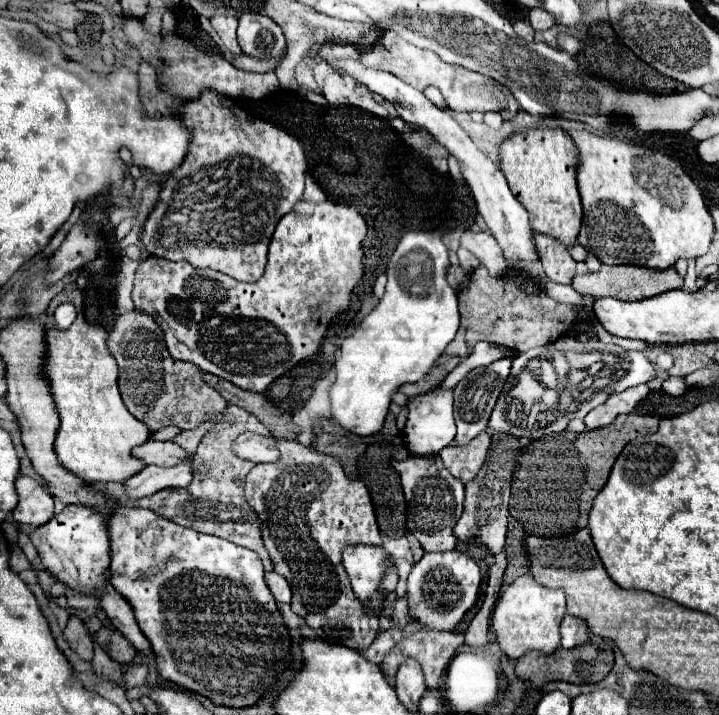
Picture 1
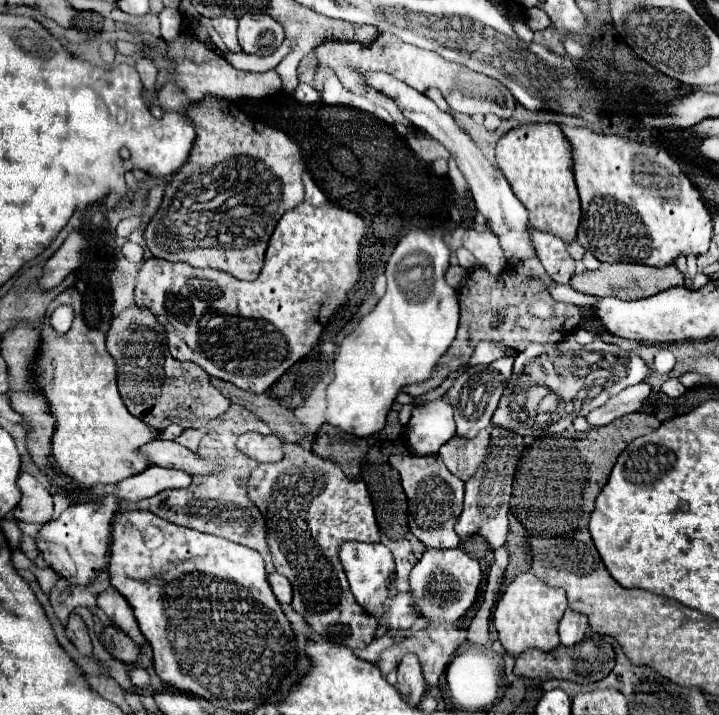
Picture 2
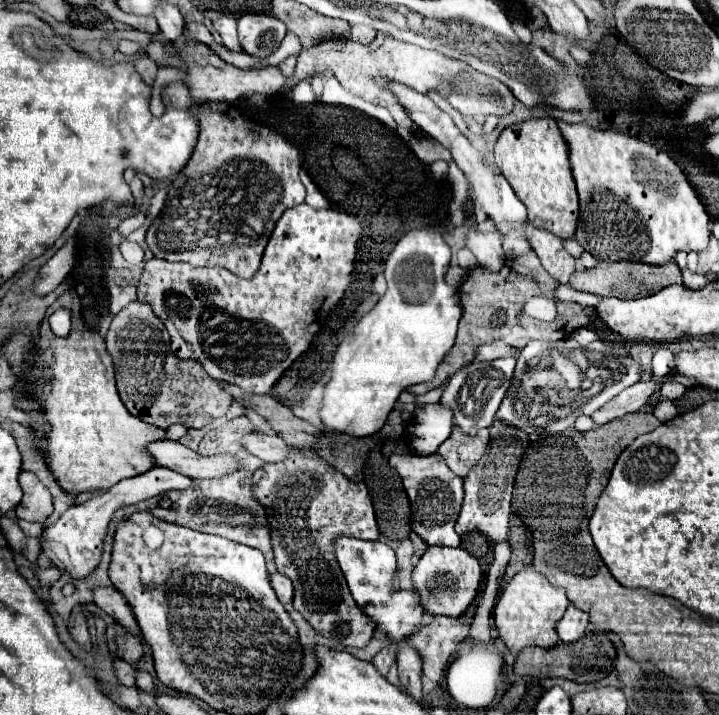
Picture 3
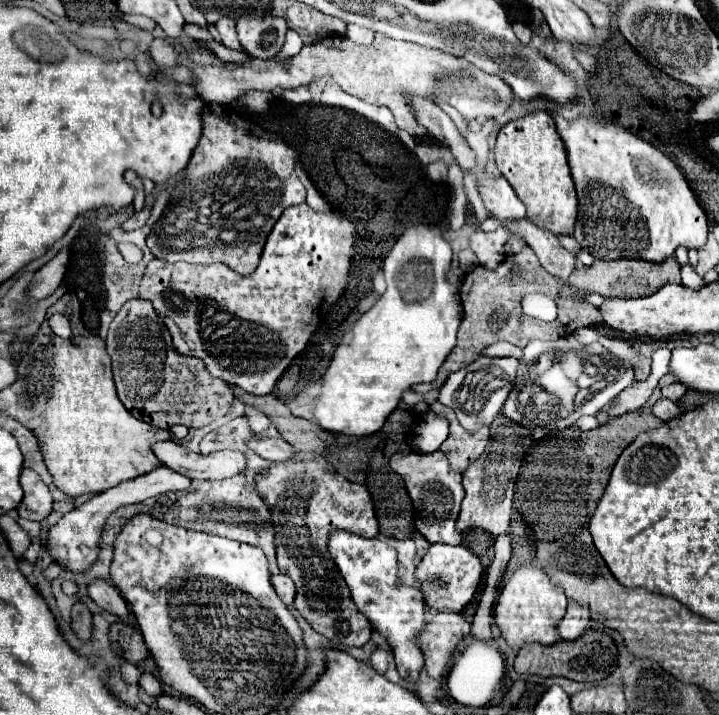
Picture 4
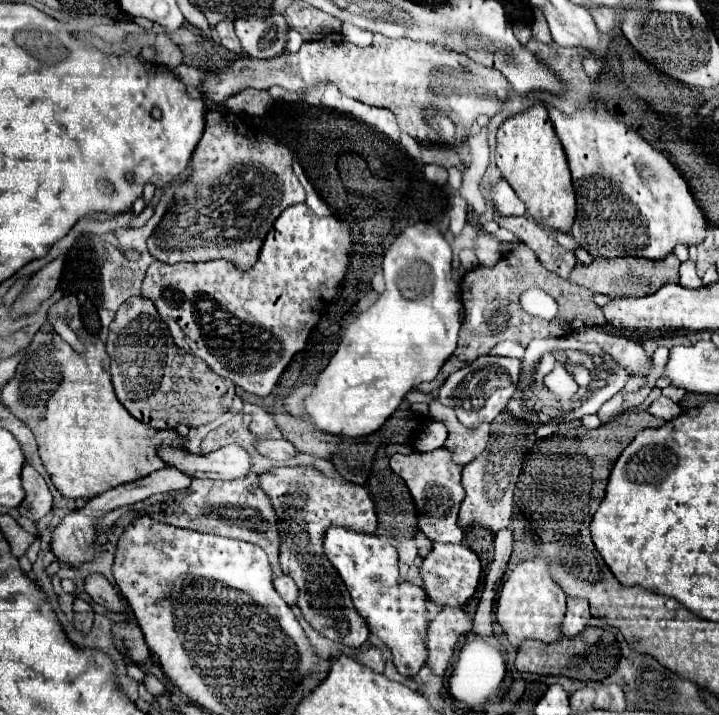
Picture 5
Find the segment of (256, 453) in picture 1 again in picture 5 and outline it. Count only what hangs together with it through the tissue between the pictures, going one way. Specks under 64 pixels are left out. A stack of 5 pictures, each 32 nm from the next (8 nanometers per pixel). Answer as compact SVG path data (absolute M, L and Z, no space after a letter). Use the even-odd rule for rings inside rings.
M258 440L258 442L254 444L254 448L256 448L262 456L266 456L266 458L270 458L270 460L278 460L278 462L292 460L292 458L298 454L296 448L294 448L288 440Z

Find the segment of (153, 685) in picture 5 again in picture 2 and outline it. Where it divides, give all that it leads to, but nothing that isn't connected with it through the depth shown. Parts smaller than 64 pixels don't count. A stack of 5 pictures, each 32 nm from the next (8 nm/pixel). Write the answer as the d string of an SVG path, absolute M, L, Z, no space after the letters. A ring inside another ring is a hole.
M132 668L132 670L128 672L128 676L130 676L132 686L136 686L136 688L148 688L150 676L148 676L146 670L142 670L142 668Z

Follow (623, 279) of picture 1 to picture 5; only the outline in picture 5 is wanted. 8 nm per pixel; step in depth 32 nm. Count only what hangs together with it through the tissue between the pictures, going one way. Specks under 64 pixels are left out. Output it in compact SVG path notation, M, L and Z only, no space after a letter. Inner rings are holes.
M670 254L664 260L644 260L644 258L616 258L616 260L594 260L590 266L576 266L570 272L570 282L584 286L592 292L606 294L610 298L628 298L628 296L648 296L660 290L668 282L678 282L680 260Z

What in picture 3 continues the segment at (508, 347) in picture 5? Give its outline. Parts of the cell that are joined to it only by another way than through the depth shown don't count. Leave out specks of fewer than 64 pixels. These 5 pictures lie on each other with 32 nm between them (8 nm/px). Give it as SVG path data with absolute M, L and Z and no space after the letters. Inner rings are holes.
M490 342L490 344L480 344L480 348L476 350L476 358L474 362L492 362L496 358L504 358L504 356L512 356L512 358L518 358L520 350L518 348L512 348L508 344L502 344L502 342Z

